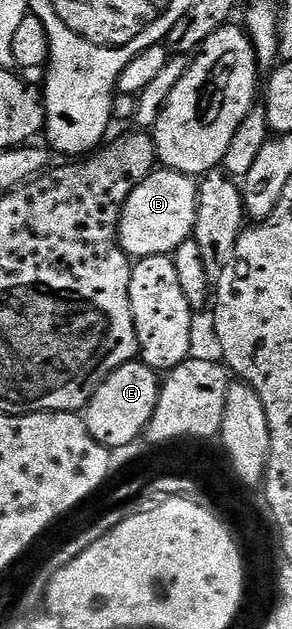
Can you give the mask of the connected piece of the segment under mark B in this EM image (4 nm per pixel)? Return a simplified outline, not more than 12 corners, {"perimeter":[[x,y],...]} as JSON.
{"perimeter":[[156,168],[121,207],[132,259],[192,240],[199,186]]}

